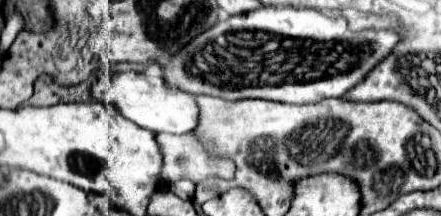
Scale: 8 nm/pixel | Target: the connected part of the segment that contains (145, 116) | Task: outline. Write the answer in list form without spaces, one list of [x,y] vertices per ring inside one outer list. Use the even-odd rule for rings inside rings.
[[[126,71],[126,73],[118,73],[116,77],[108,73],[104,75],[94,87],[92,87],[92,95],[96,99],[100,99],[106,105],[116,105],[118,111],[128,117],[130,121],[134,121],[136,125],[150,129],[154,133],[188,133],[196,129],[196,123],[200,121],[200,109],[196,107],[196,95],[188,95],[186,91],[176,91],[176,87],[168,85],[164,81],[164,77],[160,77],[160,73],[148,73],[140,71]]]

